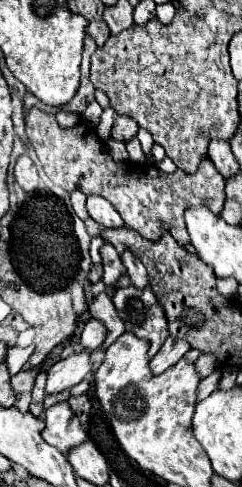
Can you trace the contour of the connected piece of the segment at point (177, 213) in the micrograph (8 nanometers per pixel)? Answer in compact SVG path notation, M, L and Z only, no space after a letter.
M32 108L26 118L26 134L34 146L38 160L42 162L48 178L66 192L80 190L86 196L96 194L106 198L122 216L124 226L132 228L148 240L160 240L162 230L168 230L178 244L188 246L188 232L184 224L184 210L202 204L220 216L224 206L224 180L214 168L212 160L202 160L196 174L184 174L176 170L172 174L154 177L152 166L134 162L114 162L108 148L98 140L96 130L88 122L80 122L74 128L60 128L52 114Z

